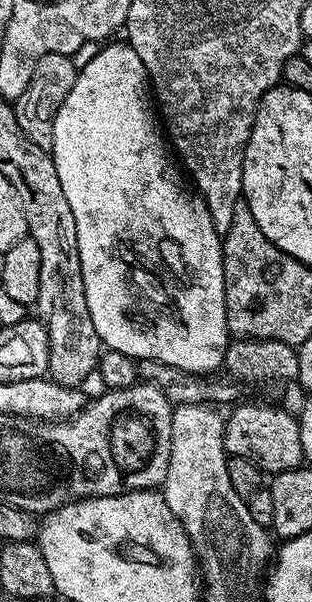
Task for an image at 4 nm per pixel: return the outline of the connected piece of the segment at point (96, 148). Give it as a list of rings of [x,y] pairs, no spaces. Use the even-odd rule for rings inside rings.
[[[106,42],[97,49],[98,53],[85,65],[78,69],[78,77],[68,90],[68,98],[60,106],[54,123],[54,146],[52,155],[56,174],[60,174],[60,186],[64,186],[64,198],[68,198],[68,207],[72,210],[72,218],[76,218],[76,242],[80,250],[80,270],[84,278],[84,294],[88,298],[88,314],[92,314],[92,326],[96,326],[96,334],[100,334],[103,345],[112,351],[128,355],[134,360],[155,360],[168,366],[176,366],[176,370],[214,374],[223,367],[226,358],[226,345],[231,343],[230,331],[226,328],[226,287],[224,286],[224,262],[222,261],[223,237],[214,228],[212,218],[208,214],[208,206],[193,187],[187,186],[187,177],[183,169],[176,163],[167,137],[160,127],[156,115],[156,104],[152,99],[152,85],[146,74],[144,62],[140,62],[140,54],[132,50],[129,42],[114,44]]]

